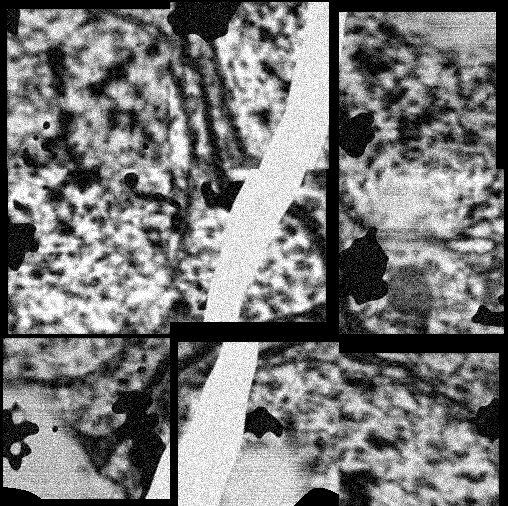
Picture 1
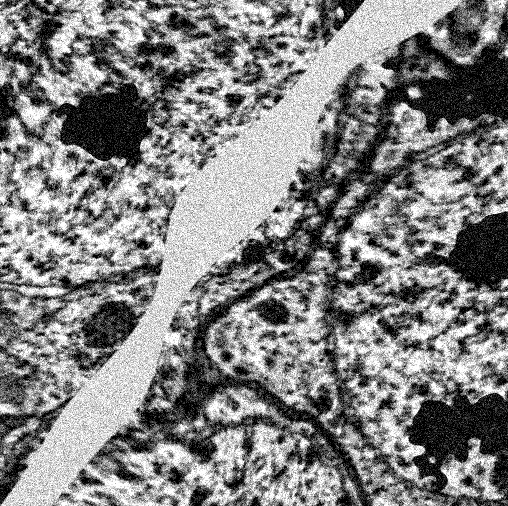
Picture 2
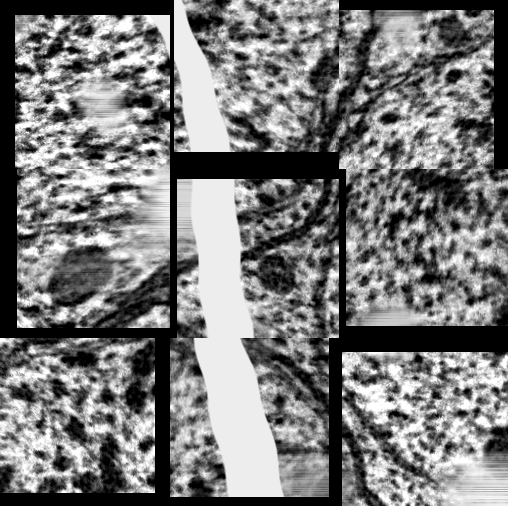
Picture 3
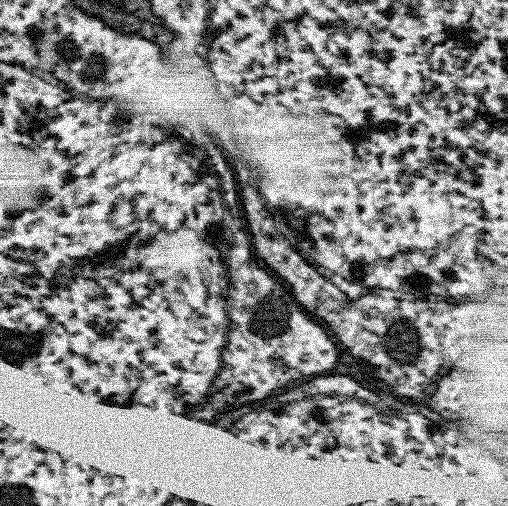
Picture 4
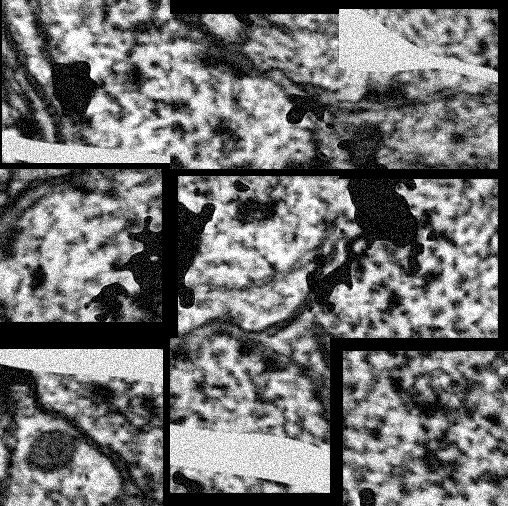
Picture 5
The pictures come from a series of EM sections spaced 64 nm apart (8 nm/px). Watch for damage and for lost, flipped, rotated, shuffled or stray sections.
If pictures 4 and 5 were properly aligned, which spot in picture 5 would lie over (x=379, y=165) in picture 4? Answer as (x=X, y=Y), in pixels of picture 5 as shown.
(x=368, y=457)

